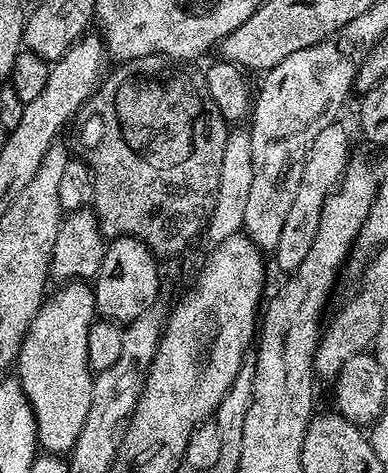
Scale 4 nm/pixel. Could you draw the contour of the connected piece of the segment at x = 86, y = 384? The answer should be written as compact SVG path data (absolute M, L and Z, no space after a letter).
M67 281L60 287L63 287L60 291L52 290L44 298L23 339L17 360L17 381L35 414L39 447L57 456L71 452L89 414L93 397L89 329L97 318L95 293L86 282Z

